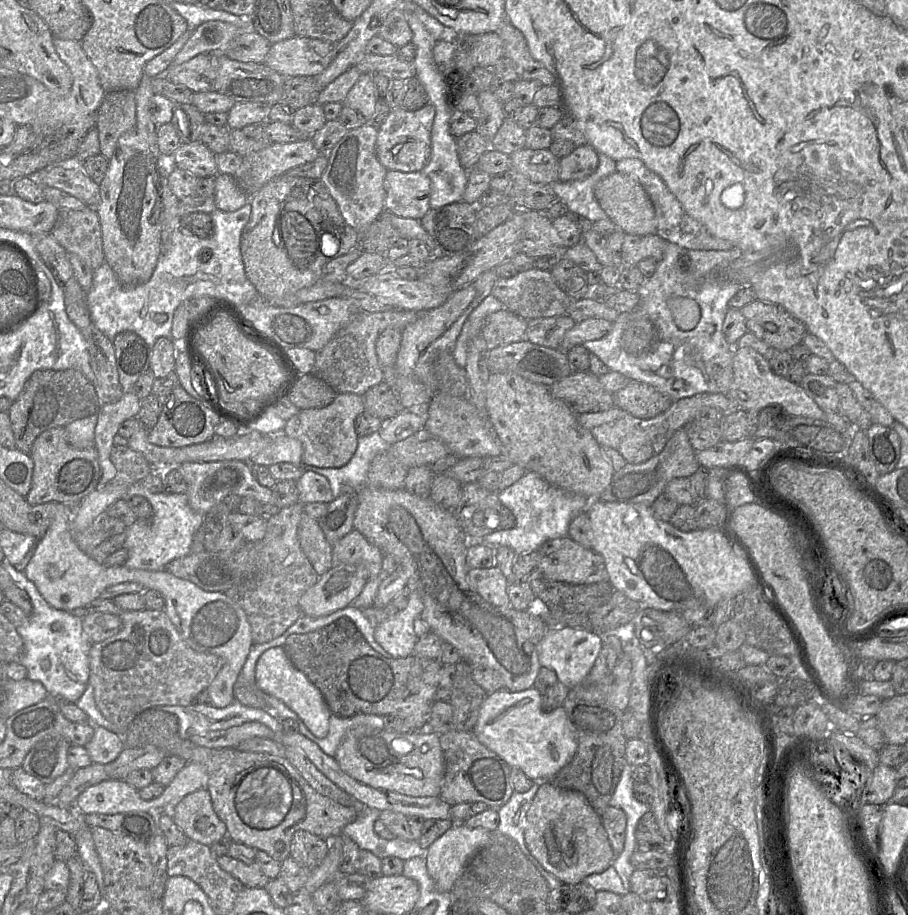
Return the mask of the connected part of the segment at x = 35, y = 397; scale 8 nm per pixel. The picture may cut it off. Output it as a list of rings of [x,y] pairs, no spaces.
[[[36,370],[26,380],[18,397],[8,410],[15,447],[29,453],[35,439],[44,431],[65,427],[69,423],[97,412],[99,402],[93,383],[80,371]]]

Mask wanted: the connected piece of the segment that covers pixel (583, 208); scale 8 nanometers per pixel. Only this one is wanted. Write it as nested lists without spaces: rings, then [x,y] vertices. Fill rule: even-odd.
[[[598,154],[598,160],[596,171],[583,180],[549,184],[558,200],[566,204],[569,213],[591,222],[609,219],[595,198],[594,188],[601,179],[617,171],[616,161],[607,155]]]

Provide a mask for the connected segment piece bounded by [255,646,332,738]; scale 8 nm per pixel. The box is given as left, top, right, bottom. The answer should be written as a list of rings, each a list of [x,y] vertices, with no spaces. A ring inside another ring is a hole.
[[[277,646],[266,650],[259,657],[255,678],[257,686],[269,695],[281,700],[304,722],[310,732],[318,738],[325,738],[329,730],[331,712],[319,689],[307,676],[296,669],[286,656],[283,647]]]

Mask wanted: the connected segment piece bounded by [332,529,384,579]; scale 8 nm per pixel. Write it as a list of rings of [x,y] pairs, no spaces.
[[[355,529],[332,546],[333,565],[363,565],[368,571],[369,579],[378,577],[382,572],[383,555],[378,547]]]

